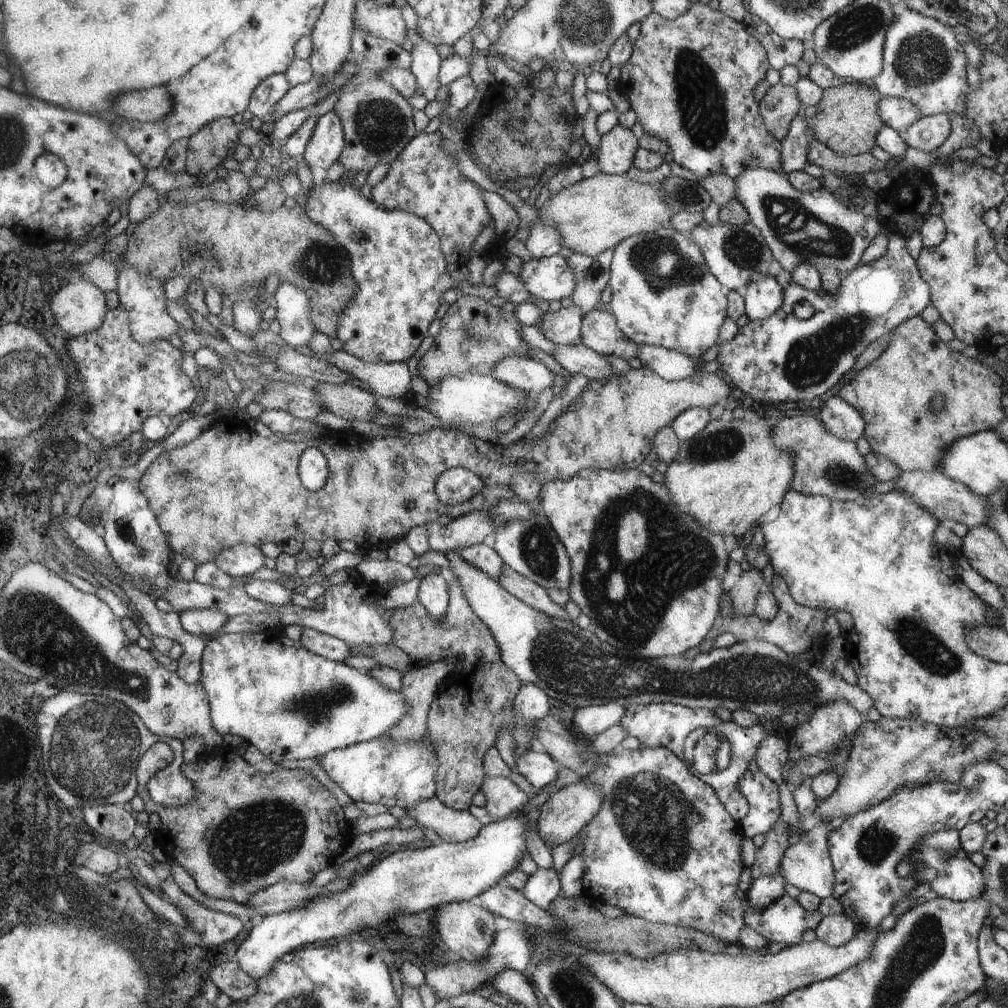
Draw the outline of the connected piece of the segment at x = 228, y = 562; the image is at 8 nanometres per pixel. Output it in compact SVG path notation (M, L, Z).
M240 543L220 552L212 562L228 576L240 578L240 576L252 576L265 566L266 557L260 551L260 547Z

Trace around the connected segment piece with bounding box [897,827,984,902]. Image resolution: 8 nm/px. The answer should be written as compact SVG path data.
M958 827L924 836L916 852L910 858L902 860L897 870L902 877L914 876L918 885L928 883L930 890L934 890L938 897L954 902L974 900L983 894L984 873L970 860L967 852L962 848Z

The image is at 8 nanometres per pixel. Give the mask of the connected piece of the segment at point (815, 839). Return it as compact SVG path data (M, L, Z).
M838 819L835 822L818 820L812 830L802 833L794 846L789 845L780 860L779 867L782 869L782 878L786 880L787 884L792 884L801 891L808 891L821 900L831 896L834 888L834 868L829 855L829 836L830 832L844 821L844 819Z

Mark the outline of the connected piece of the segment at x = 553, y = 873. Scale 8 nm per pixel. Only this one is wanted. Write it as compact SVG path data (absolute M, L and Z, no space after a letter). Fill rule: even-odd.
M554 866L552 868L538 868L530 875L523 890L524 896L544 910L552 906L552 900L562 896L560 879Z

